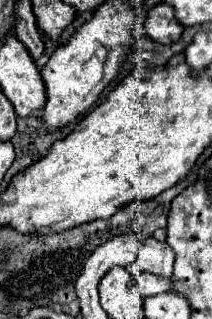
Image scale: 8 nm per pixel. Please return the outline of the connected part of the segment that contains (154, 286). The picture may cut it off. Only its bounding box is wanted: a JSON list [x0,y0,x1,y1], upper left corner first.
[126,264,171,297]

